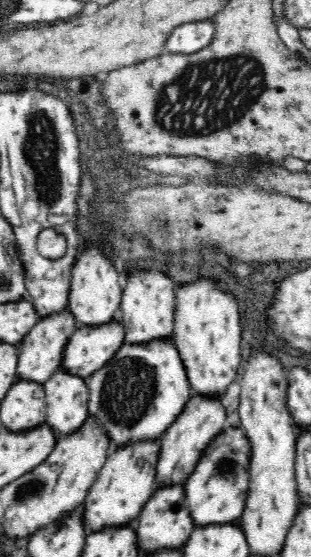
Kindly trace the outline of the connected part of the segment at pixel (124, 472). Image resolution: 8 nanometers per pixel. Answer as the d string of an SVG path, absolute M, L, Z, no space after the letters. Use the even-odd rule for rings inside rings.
M159 441L137 442L120 450L110 451L104 467L95 483L89 488L82 505L81 523L83 529L92 533L129 528L133 519L137 519L145 504L155 491L155 469Z

